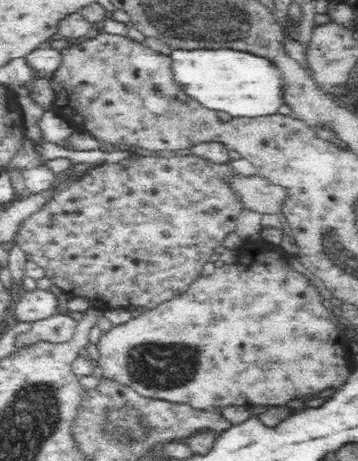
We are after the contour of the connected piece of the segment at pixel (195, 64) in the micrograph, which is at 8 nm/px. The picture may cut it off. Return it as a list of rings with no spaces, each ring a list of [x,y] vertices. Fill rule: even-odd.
[[[193,49],[173,50],[169,55],[172,79],[178,89],[187,98],[197,102],[199,106],[213,112],[223,111],[233,118],[259,118],[265,115],[278,114],[283,105],[283,82],[280,80],[280,70],[270,61],[251,53],[241,53],[230,49]]]

